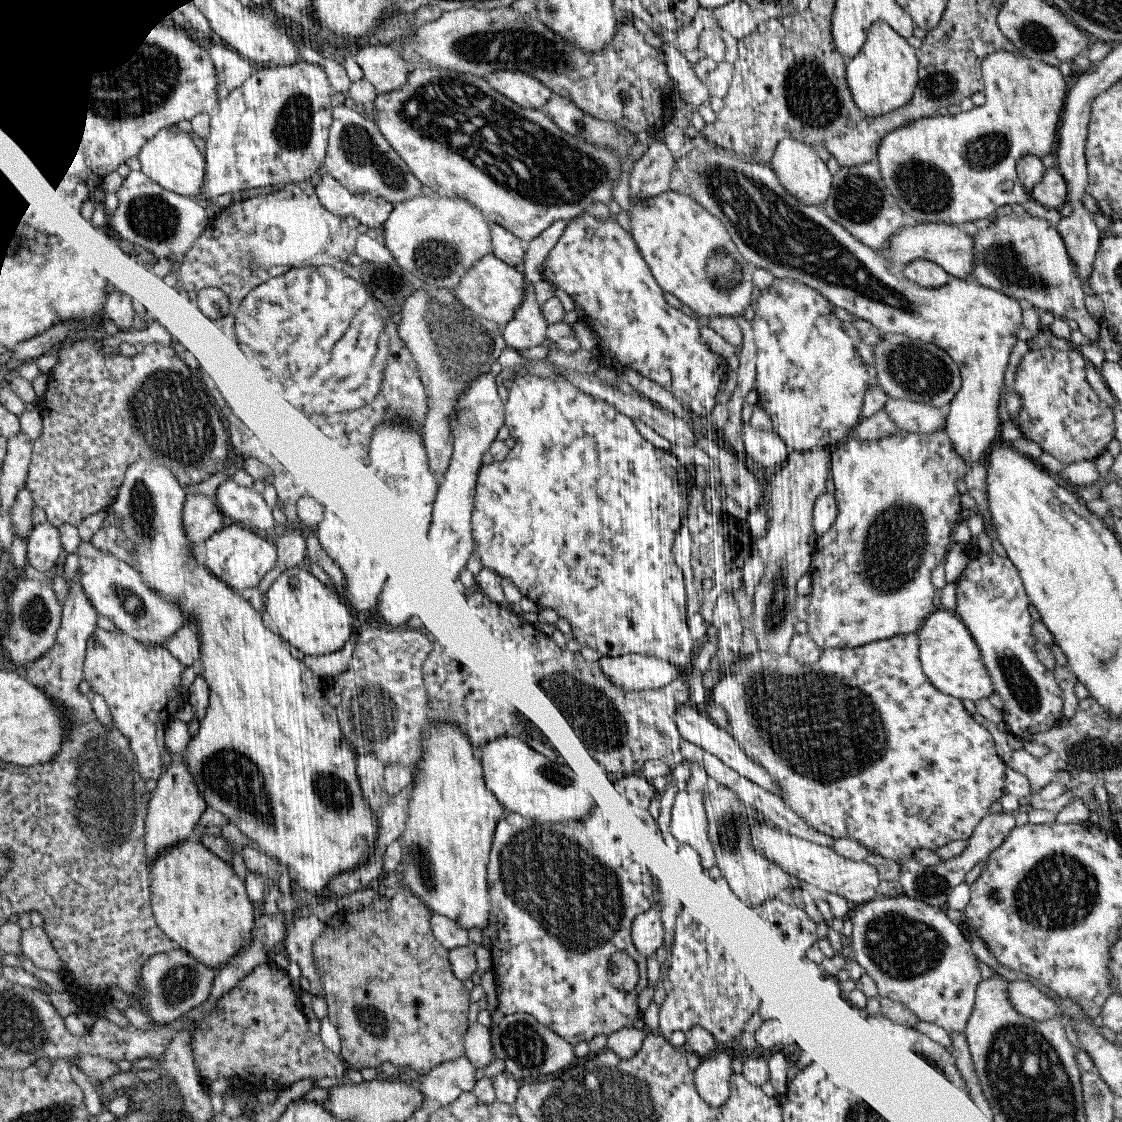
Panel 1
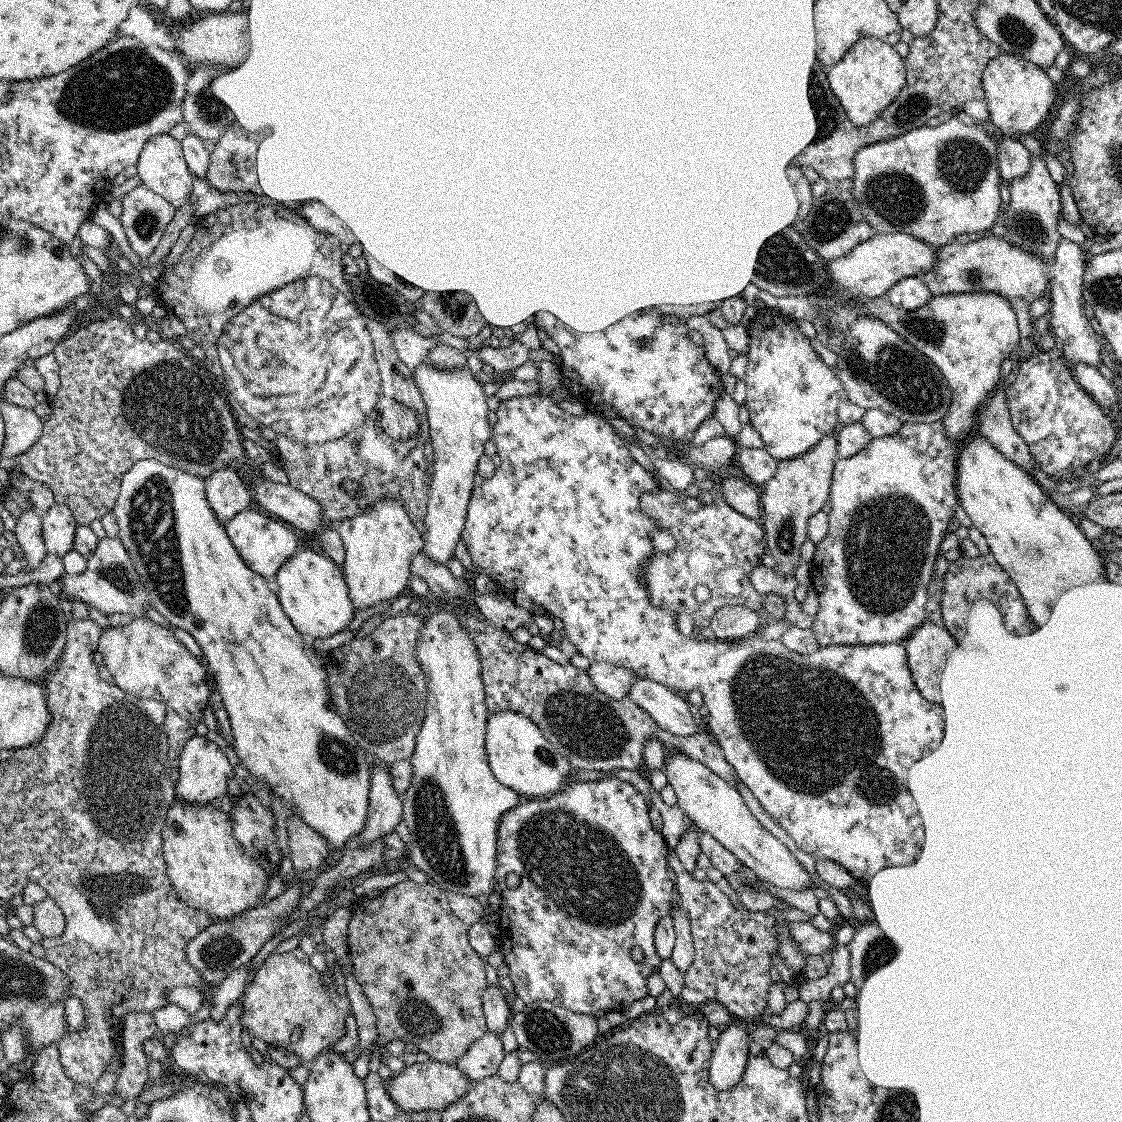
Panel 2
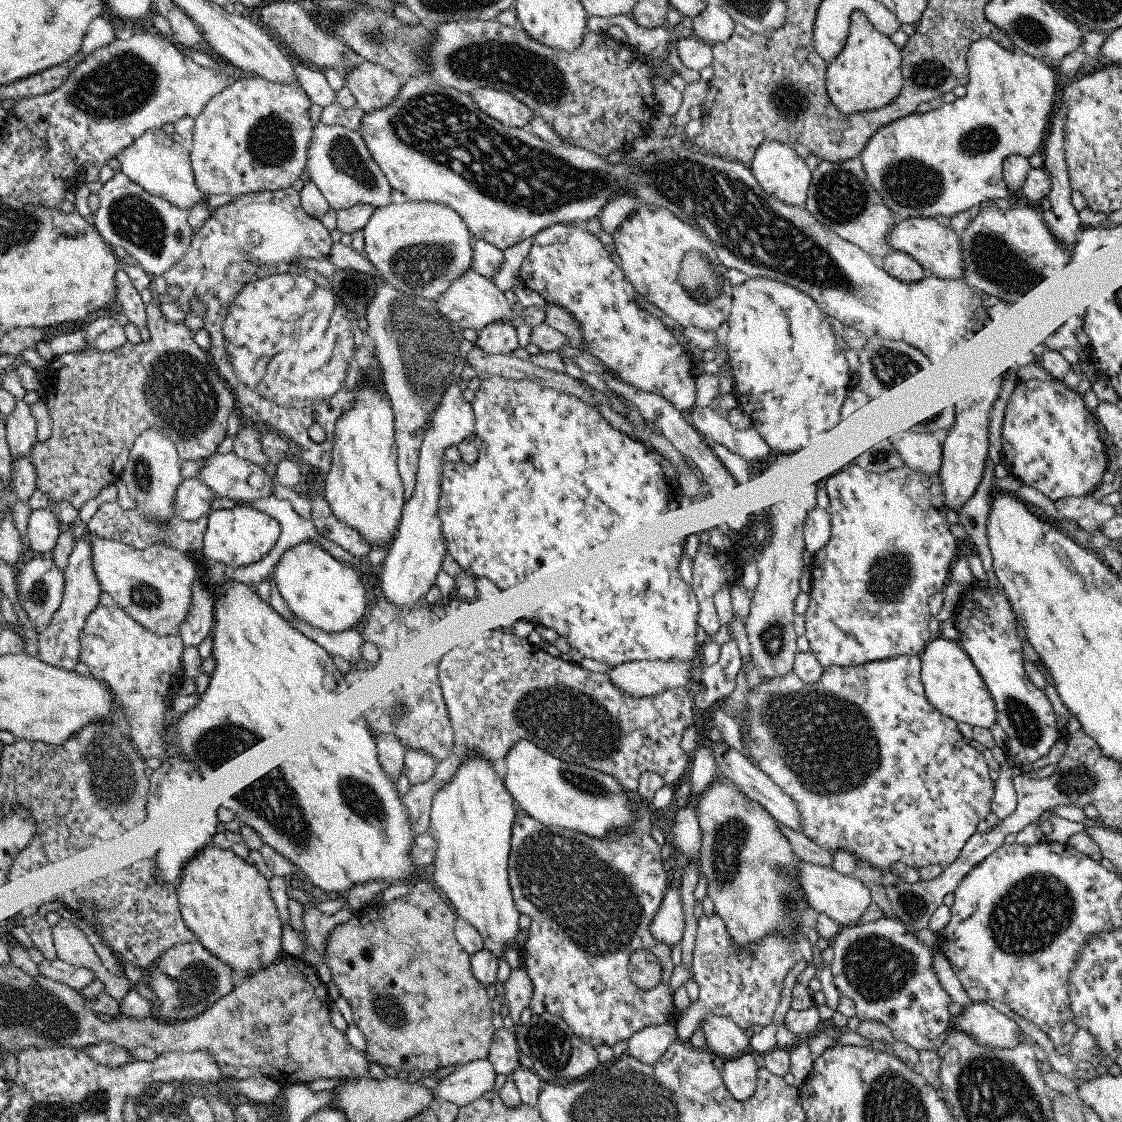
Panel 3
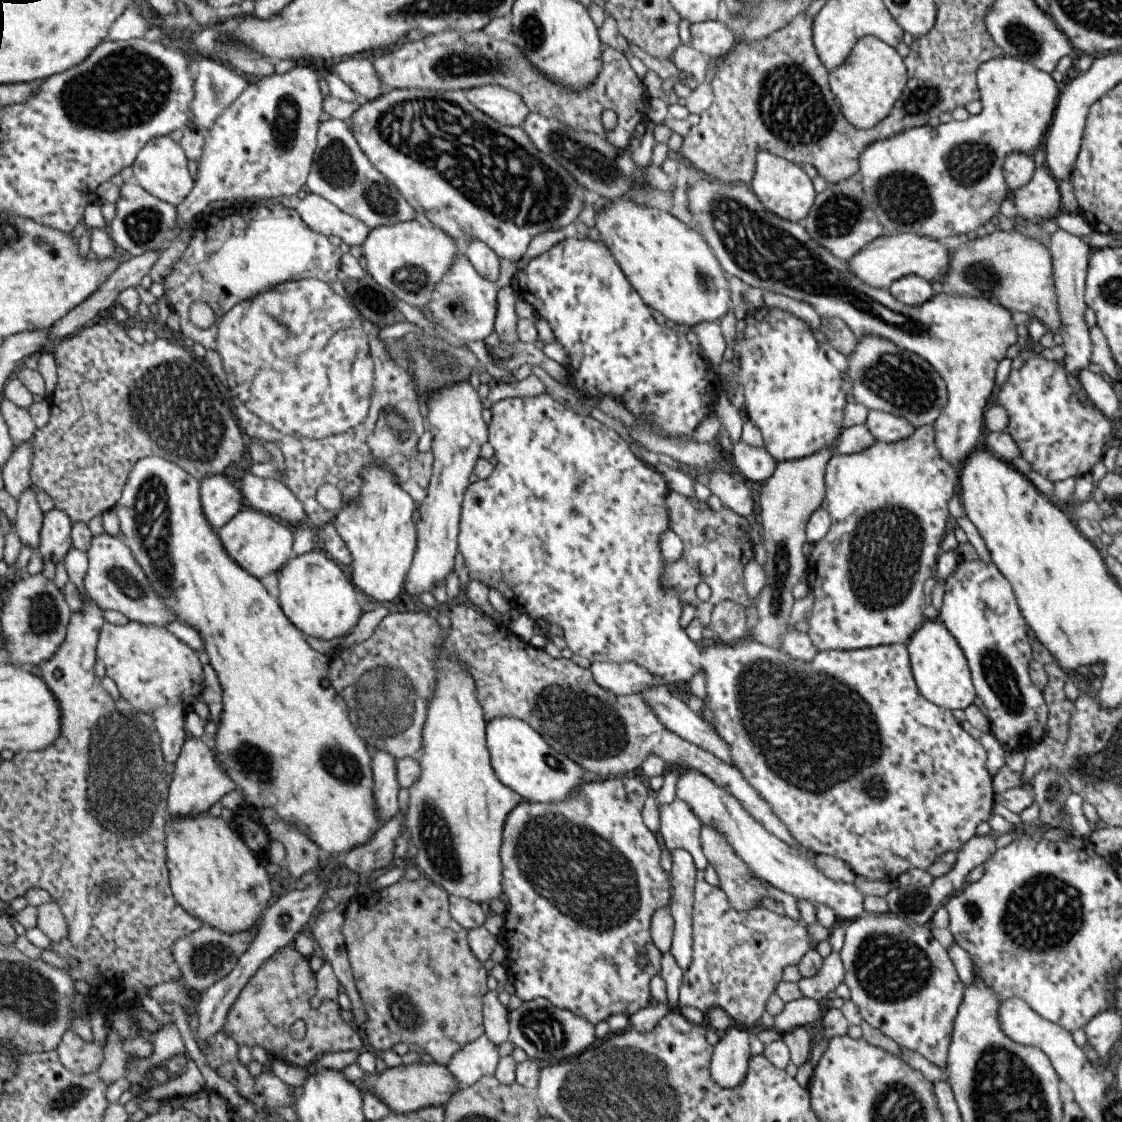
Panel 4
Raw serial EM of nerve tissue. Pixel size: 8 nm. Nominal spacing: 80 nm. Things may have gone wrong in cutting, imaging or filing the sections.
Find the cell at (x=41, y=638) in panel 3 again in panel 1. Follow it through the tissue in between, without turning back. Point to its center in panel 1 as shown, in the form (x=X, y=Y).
(x=77, y=829)

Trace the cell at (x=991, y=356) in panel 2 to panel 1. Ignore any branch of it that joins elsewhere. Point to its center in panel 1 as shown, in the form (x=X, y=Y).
(x=976, y=326)

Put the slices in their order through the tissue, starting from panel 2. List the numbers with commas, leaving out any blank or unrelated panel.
2, 4, 1, 3

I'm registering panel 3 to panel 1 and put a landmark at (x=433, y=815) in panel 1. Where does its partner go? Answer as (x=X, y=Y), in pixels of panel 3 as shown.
(x=453, y=812)

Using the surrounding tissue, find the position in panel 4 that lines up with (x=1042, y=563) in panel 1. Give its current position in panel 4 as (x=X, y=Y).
(x=1028, y=577)

